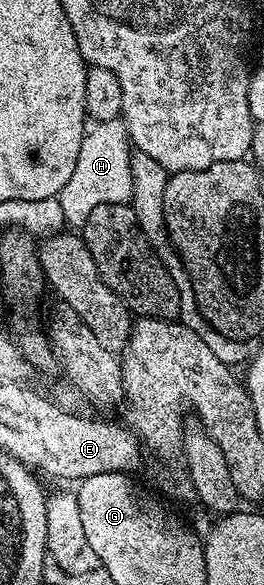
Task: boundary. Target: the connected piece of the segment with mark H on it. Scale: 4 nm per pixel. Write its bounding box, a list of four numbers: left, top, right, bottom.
[58,120,132,226]

